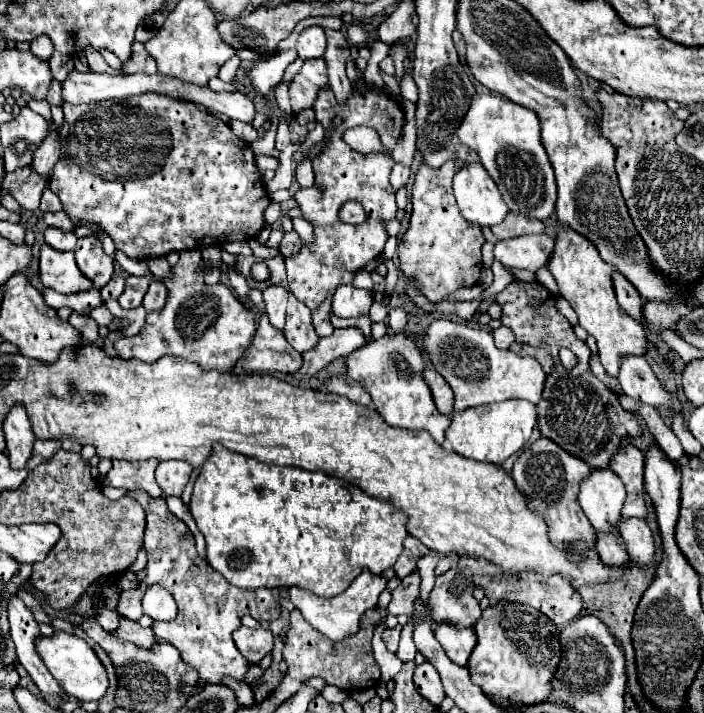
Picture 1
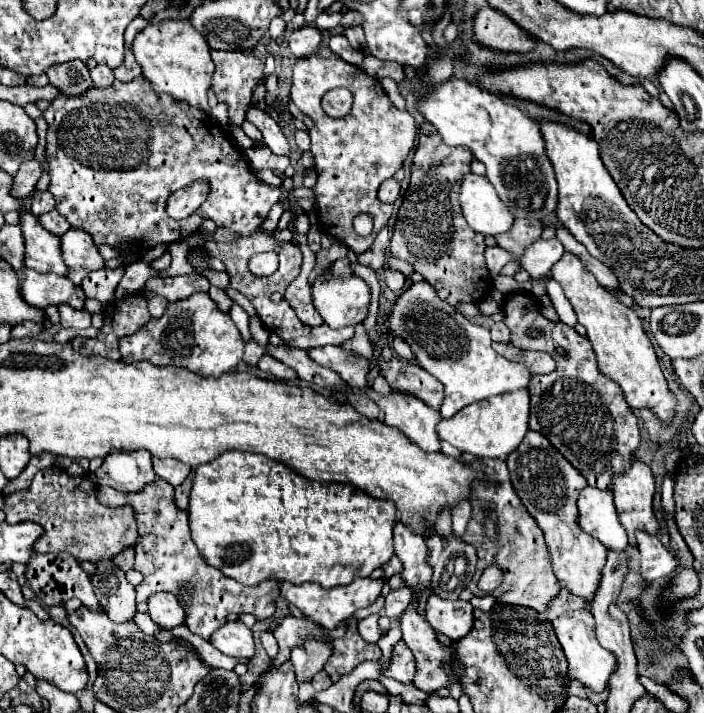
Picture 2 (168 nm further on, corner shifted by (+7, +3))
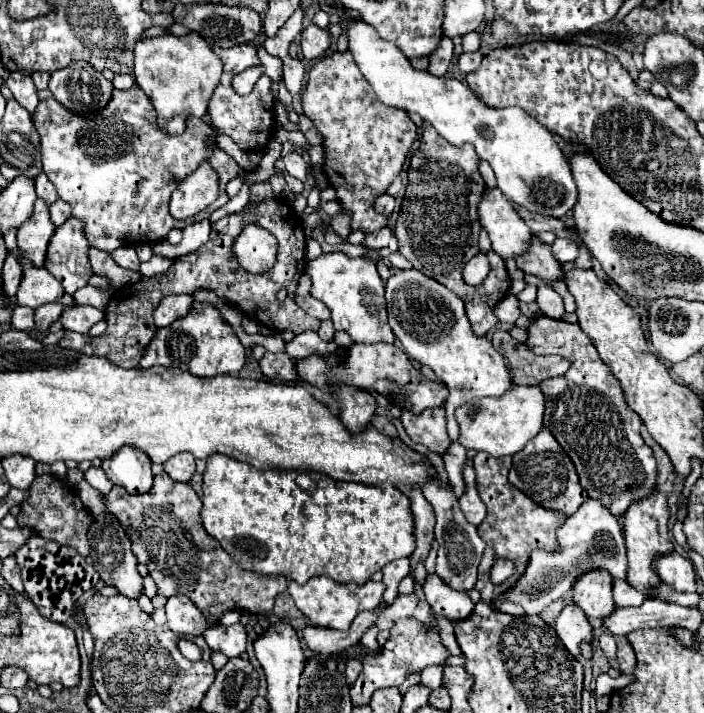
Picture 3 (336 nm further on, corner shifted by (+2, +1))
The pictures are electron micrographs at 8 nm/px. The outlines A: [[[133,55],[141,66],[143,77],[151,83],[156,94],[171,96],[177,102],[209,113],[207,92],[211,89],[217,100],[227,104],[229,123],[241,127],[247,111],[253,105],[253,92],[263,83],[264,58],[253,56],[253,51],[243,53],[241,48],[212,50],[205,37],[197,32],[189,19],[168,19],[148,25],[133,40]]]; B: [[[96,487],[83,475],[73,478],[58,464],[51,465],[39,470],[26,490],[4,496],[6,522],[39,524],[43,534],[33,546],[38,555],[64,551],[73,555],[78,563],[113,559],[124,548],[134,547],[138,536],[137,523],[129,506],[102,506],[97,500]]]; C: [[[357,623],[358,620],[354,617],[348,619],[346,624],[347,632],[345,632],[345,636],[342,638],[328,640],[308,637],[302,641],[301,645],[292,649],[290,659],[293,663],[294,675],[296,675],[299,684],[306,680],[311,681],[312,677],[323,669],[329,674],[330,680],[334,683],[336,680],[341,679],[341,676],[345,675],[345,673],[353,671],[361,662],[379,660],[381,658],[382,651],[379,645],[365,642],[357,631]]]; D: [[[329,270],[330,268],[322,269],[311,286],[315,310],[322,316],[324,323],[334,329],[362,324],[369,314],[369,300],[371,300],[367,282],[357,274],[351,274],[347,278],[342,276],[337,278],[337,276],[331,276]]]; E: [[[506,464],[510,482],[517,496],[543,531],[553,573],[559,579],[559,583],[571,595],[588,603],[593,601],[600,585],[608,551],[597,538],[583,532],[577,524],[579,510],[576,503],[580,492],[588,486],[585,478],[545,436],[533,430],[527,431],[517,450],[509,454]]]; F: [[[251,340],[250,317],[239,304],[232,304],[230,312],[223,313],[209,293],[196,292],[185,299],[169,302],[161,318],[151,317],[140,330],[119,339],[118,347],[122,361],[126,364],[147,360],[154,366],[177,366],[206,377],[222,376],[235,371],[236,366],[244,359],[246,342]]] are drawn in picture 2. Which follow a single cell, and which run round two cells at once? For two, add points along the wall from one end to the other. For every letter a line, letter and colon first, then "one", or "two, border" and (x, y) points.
A: two, border (212, 50), (210, 58), (214, 64), (214, 71), (211, 77), (211, 88)
B: one
C: two, border (331, 640), (331, 654), (324, 663), (324, 668)
D: one
E: one
F: two, border (228, 313), (236, 328), (245, 342)

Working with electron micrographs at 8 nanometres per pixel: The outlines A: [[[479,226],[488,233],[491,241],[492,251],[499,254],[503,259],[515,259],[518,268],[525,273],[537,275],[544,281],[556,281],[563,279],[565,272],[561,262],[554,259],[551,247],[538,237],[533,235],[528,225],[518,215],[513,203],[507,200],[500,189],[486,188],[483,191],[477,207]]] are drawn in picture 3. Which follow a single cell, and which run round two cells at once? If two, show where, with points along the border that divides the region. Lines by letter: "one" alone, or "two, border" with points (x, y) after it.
A: two, border (533, 235), (526, 249), (516, 259)

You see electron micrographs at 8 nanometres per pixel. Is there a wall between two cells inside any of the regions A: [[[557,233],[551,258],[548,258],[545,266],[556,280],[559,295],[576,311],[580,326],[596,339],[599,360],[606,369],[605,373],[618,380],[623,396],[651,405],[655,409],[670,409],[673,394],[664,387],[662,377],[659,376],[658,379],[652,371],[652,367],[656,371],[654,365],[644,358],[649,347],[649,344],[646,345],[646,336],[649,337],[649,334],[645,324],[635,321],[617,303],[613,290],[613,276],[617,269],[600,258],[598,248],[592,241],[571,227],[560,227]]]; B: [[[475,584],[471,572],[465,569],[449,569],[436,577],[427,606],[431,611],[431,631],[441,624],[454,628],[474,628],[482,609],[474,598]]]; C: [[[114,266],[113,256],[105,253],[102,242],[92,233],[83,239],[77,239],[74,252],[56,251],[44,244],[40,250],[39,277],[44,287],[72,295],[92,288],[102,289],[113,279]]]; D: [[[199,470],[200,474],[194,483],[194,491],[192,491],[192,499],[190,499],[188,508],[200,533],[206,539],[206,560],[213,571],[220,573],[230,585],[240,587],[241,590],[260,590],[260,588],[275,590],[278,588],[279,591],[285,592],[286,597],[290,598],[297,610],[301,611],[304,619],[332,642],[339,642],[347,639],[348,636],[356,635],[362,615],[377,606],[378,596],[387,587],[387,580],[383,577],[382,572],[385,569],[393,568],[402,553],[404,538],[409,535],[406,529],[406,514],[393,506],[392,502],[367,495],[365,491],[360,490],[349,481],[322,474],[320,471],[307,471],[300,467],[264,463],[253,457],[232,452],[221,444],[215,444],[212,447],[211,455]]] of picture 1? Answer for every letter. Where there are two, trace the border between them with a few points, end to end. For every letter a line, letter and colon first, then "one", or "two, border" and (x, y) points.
A: two, border (643, 356), (640, 354), (626, 354), (619, 362), (616, 377)
B: one
C: two, border (73, 252), (77, 267), (91, 281), (93, 287)
D: two, border (381, 574), (364, 569), (343, 591), (331, 597), (320, 596), (294, 585), (284, 591)

